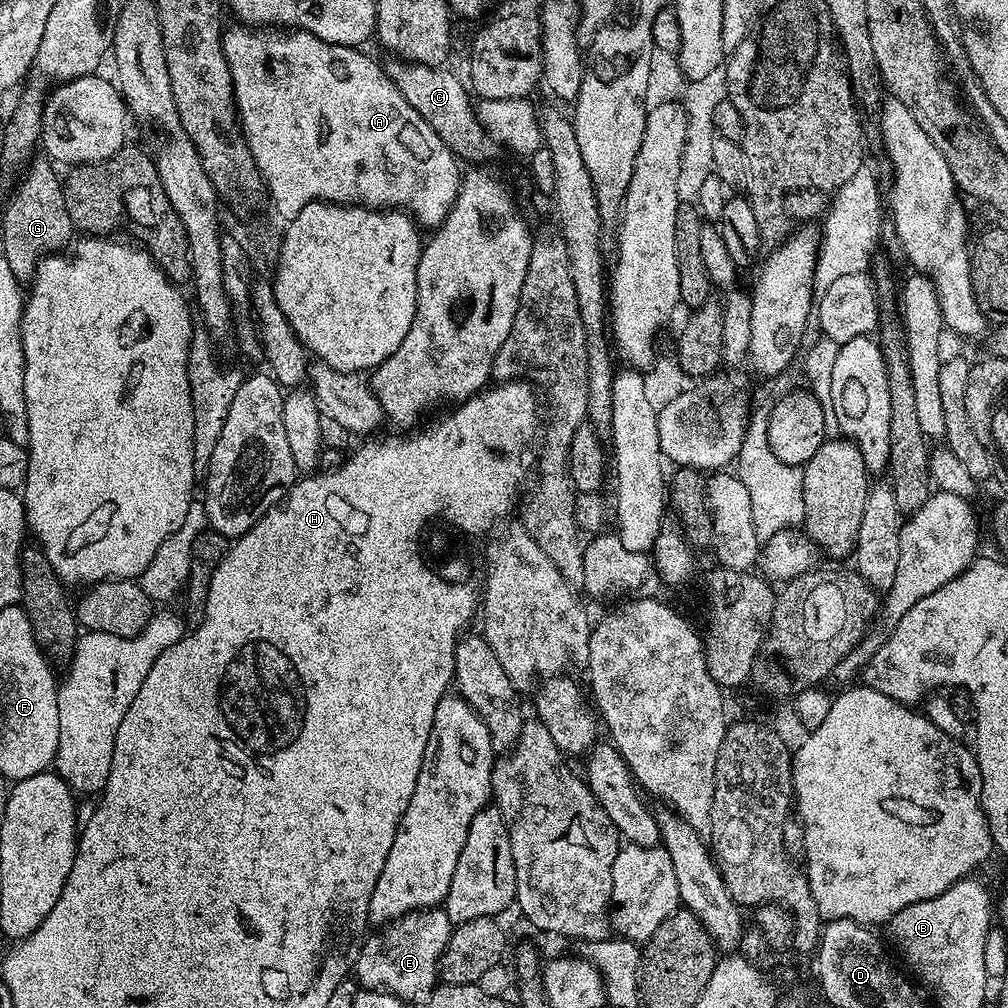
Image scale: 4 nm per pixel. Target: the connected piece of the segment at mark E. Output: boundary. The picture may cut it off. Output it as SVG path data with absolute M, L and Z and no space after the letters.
M440 906L413 910L391 922L389 928L382 929L377 936L369 935L361 944L354 976L360 979L361 989L374 988L377 992L389 992L399 1000L415 1002L436 987L440 955L452 937L454 925Z

